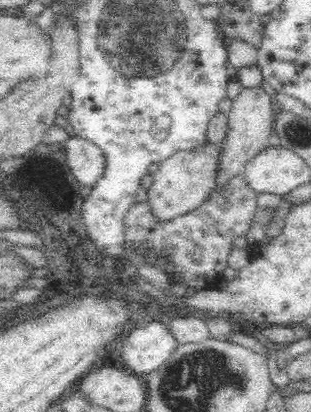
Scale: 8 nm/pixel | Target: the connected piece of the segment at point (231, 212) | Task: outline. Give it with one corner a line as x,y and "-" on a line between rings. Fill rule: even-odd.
240,174
211,192
200,207
171,221
157,220
151,212
149,201
137,201
125,217
127,262
137,267
158,263
170,282
176,285
193,284
199,291
216,288
222,279
222,271
228,267
228,256
235,240
240,236
245,237
250,229
258,209
256,195
244,175

